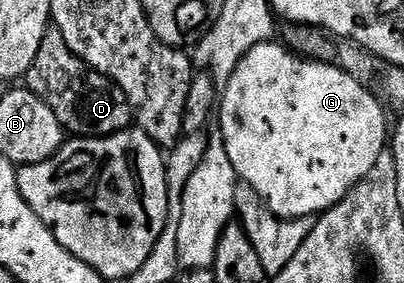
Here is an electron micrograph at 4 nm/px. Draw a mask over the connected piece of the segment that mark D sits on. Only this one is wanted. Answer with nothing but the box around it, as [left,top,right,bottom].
[25,29,133,137]

